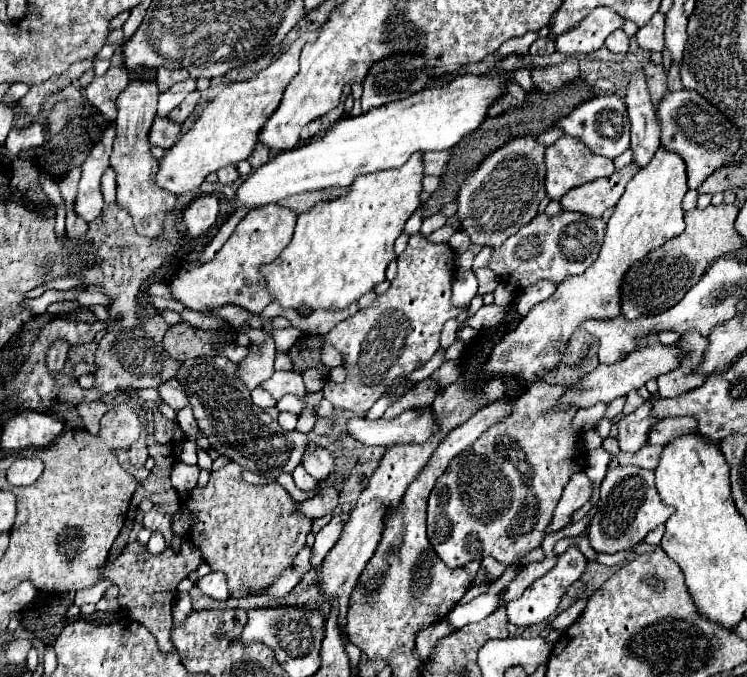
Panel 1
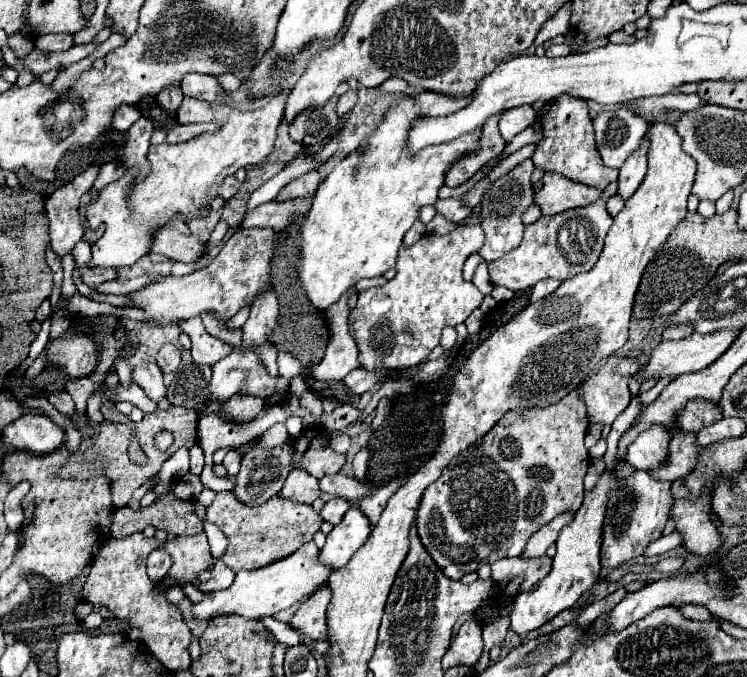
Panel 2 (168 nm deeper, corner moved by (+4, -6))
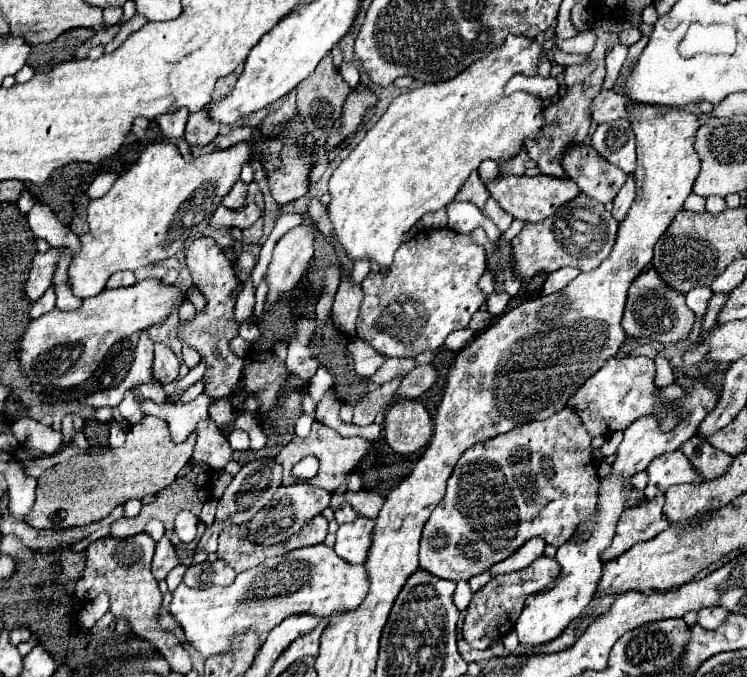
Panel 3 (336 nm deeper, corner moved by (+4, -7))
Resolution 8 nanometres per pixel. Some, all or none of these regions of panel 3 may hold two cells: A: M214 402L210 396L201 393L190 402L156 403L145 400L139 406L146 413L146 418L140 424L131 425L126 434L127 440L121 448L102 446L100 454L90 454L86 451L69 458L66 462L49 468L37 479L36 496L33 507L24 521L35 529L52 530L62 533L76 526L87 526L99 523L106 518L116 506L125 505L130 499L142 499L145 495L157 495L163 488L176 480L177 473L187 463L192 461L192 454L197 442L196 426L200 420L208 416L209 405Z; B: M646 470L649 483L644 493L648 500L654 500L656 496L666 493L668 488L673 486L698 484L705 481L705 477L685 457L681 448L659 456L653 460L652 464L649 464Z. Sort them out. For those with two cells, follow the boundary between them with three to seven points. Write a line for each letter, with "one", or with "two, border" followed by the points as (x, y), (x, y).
A: two, border (146, 415), (160, 417), (170, 438), (176, 443), (183, 442), (195, 431)
B: one

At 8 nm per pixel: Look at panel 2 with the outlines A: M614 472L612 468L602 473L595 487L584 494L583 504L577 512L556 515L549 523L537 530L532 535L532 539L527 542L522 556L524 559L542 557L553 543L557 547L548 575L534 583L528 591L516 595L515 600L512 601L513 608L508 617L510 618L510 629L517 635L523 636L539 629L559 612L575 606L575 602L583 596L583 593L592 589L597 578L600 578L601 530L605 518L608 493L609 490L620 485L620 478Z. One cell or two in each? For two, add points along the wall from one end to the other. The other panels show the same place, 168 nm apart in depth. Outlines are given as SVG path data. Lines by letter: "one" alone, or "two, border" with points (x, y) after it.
A: two, border (575, 512), (572, 520), (556, 536), (555, 543)

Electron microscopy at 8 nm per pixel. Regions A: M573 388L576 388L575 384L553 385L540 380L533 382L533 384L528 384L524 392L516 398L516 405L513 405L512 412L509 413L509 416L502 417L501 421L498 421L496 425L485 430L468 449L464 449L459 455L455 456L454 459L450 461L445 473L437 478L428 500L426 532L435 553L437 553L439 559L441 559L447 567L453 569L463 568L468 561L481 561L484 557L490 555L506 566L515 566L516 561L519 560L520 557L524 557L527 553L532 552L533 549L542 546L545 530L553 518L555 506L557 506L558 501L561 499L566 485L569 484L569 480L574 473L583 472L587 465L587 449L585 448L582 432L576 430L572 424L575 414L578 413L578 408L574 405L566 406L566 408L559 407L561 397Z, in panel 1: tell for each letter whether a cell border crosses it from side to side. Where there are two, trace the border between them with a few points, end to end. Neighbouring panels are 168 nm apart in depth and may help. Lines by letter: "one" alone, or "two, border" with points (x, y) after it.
A: one

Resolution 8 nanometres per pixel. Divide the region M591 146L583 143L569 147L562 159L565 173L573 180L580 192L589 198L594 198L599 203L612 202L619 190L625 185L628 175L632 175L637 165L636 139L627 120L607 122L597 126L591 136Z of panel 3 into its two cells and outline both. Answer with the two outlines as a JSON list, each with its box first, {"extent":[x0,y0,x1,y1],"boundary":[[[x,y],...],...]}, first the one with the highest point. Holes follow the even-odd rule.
[{"extent":[591,120,637,175],"boundary":[[[627,120],[607,122],[597,126],[591,136],[592,148],[613,166],[632,175],[637,165],[636,139]]]},{"extent":[562,143,628,205],"boundary":[[[583,143],[565,151],[562,167],[580,192],[604,205],[615,199],[628,177],[621,168],[602,158],[592,145]]]}]

